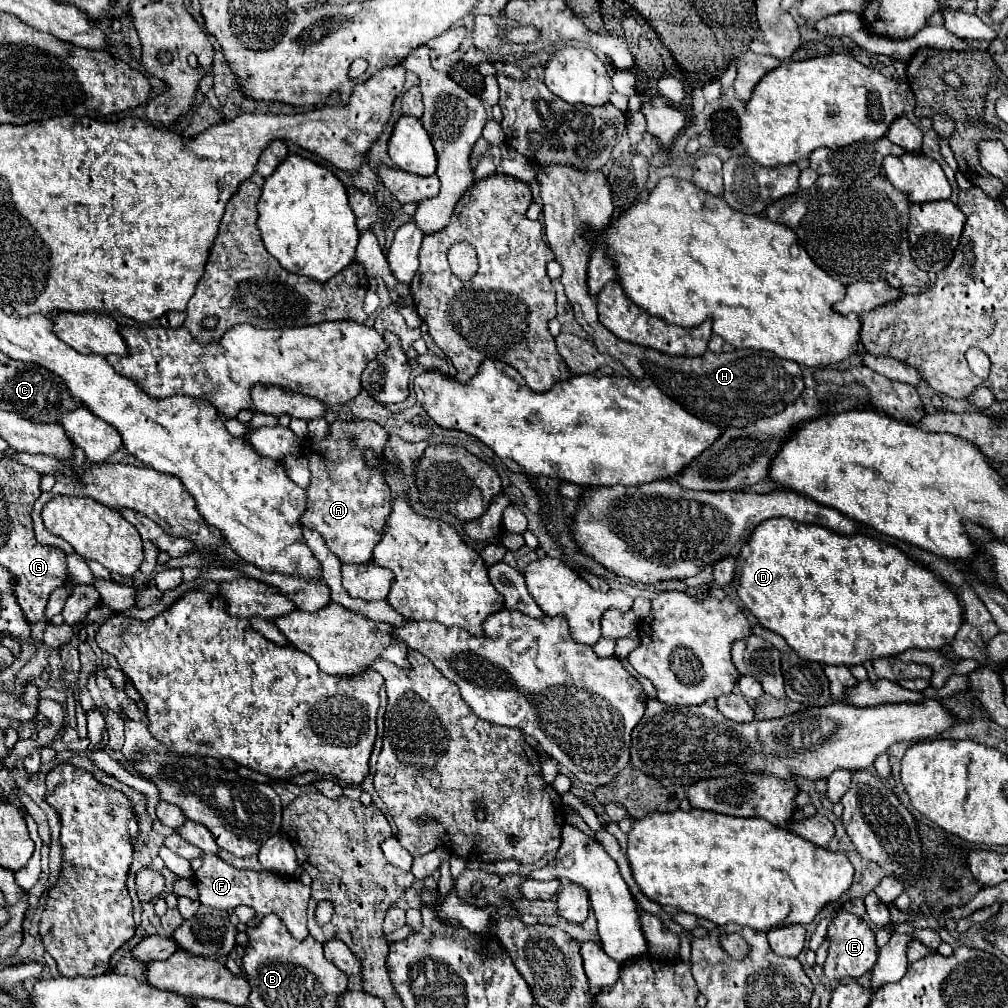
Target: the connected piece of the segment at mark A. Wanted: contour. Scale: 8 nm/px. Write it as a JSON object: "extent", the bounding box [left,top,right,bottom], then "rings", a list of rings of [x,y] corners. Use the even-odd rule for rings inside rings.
{"extent":[301,420,391,564],"rings":[[[335,420],[329,424],[327,438],[305,438],[303,442],[301,452],[309,460],[311,484],[307,488],[307,510],[301,516],[301,524],[317,530],[343,564],[369,562],[373,548],[385,534],[391,494],[381,470],[365,462],[365,450],[373,450],[373,456],[379,458],[385,454],[387,442],[389,434],[373,420]]]}

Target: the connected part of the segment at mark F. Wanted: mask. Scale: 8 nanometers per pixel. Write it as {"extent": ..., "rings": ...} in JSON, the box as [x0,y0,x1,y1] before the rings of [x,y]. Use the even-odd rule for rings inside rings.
{"extent":[195,856,311,940],"rings":[[[203,856],[201,868],[195,872],[199,902],[211,908],[221,908],[225,912],[233,912],[237,906],[245,904],[255,910],[257,918],[265,914],[275,914],[287,926],[293,938],[303,940],[307,936],[307,902],[311,898],[311,888],[303,886],[295,878],[281,878],[267,872],[253,870],[237,870],[223,862],[219,856]]]}

